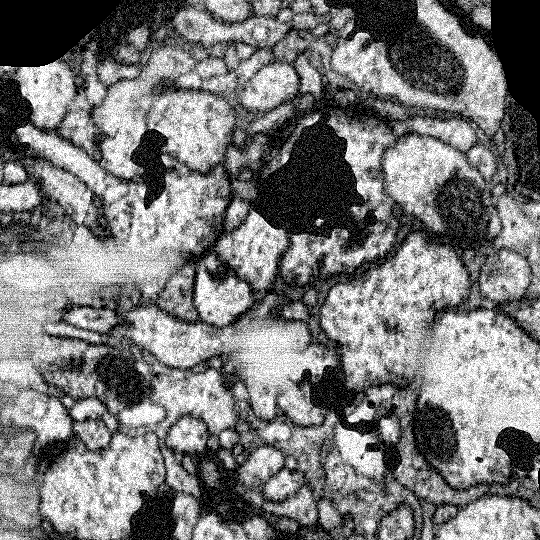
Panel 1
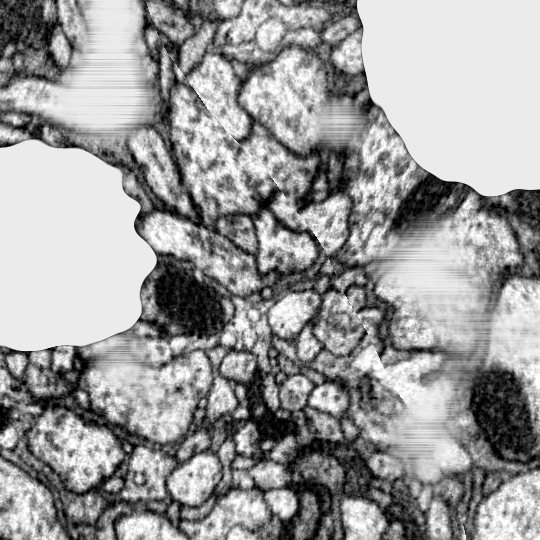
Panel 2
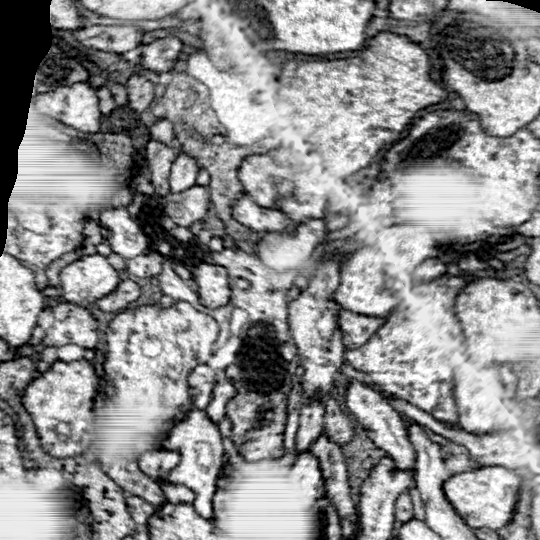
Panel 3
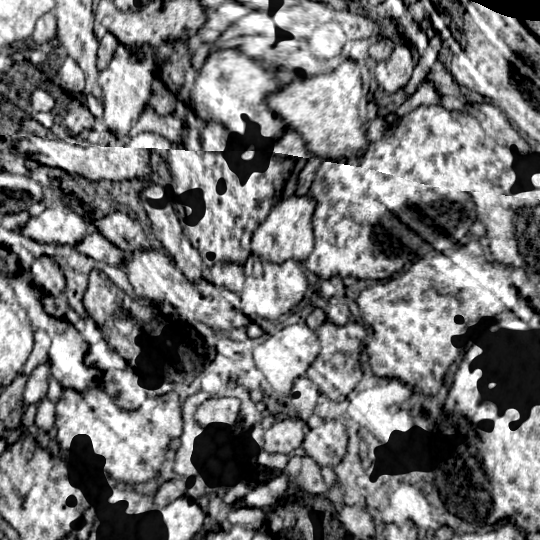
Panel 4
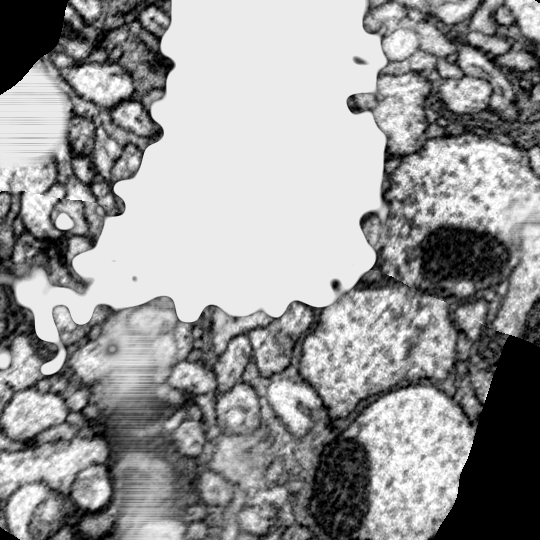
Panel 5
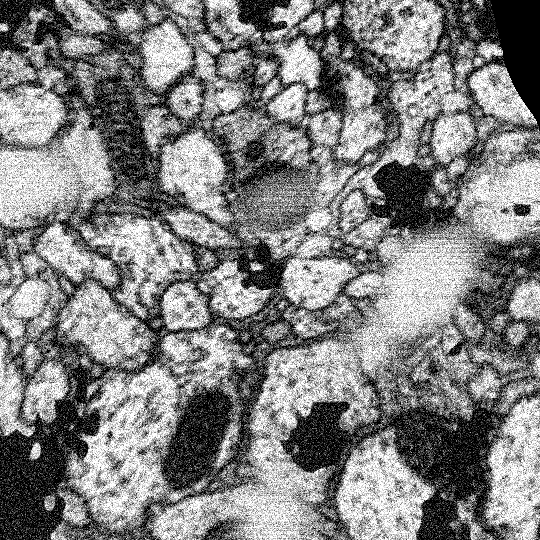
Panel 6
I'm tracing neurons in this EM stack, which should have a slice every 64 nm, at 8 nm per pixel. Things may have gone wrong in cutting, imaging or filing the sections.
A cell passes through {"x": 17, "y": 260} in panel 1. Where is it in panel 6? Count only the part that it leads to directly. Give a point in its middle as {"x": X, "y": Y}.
{"x": 169, "y": 54}

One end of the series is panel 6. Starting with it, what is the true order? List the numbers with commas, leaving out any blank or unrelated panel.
6, 5, 4, 2, 3, 1

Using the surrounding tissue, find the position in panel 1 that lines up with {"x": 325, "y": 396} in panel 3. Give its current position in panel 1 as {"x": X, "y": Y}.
{"x": 101, "y": 311}

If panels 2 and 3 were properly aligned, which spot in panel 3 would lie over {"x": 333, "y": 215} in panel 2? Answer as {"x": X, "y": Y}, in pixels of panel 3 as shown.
{"x": 407, "y": 249}

